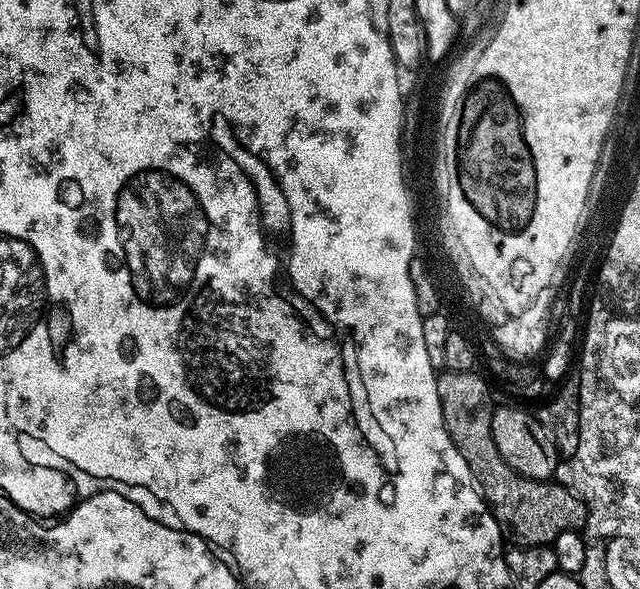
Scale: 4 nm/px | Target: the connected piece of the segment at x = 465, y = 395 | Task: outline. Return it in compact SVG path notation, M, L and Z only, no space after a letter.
M442 371L437 378L439 406L443 410L443 426L451 442L455 442L455 450L463 454L463 462L467 462L473 483L484 496L485 503L493 509L502 537L510 545L526 548L540 544L552 546L559 534L581 532L589 510L572 490L552 479L532 480L521 476L503 462L503 454L499 454L499 446L495 446L495 438L491 438L495 401L489 393L490 381L477 375L476 371Z

